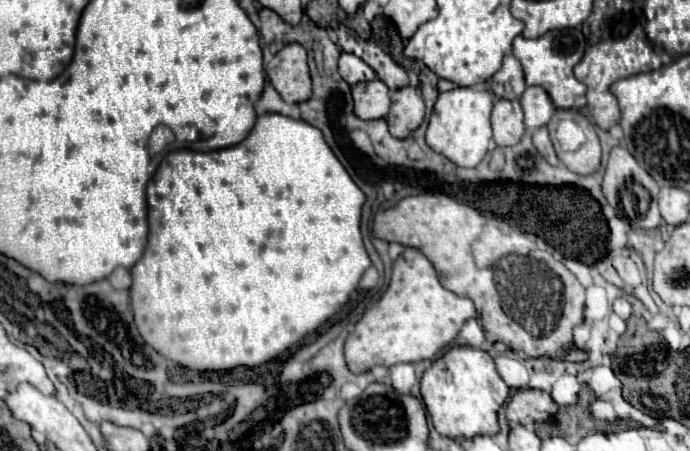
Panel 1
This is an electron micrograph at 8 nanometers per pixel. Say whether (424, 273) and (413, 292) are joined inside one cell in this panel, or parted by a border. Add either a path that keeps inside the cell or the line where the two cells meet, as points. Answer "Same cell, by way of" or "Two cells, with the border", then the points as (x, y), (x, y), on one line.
Same cell, by way of (421, 286)

